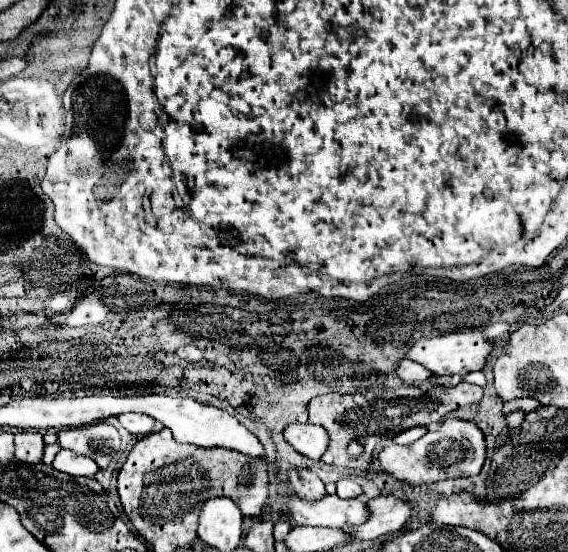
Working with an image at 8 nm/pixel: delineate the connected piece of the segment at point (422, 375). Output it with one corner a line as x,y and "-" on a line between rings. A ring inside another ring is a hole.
403,359
397,367
397,375
409,383
409,385
415,385
415,383
421,383
421,381
427,381
431,377
431,371
427,371
423,365
411,361
411,359

